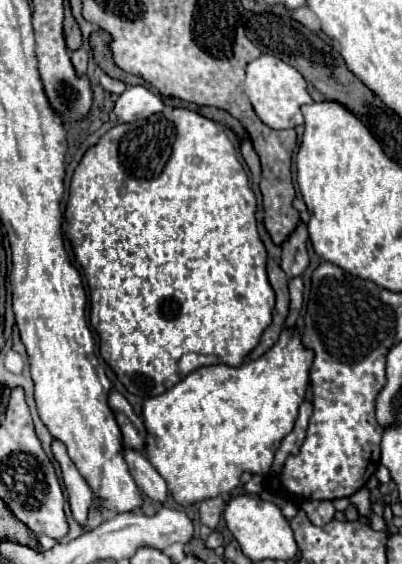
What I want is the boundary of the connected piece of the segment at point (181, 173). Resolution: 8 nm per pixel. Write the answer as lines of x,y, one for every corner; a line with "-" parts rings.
168,107
164,115
152,115
150,119
140,119
136,123
122,123
110,129
98,145
90,147
82,157
78,169
74,171
70,183
70,199
64,211
66,238
72,243
76,261
80,263
90,291
90,323
100,337
100,355
108,367
116,373
118,381
142,399
162,395
188,373
208,367
208,365
230,365
238,367
258,345
264,329
272,323
274,311
274,289
266,275
266,249
256,231
256,197
248,185
246,171
236,157
234,145
226,133
210,119
198,115
196,111

